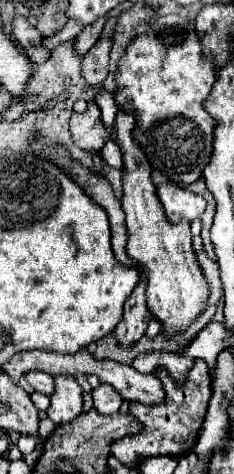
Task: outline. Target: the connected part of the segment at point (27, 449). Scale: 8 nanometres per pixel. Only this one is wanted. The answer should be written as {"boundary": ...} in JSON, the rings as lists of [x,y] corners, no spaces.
{"boundary":[[[22,434],[16,446],[20,448],[20,452],[22,452],[22,456],[26,456],[26,454],[30,454],[30,452],[34,452],[34,448],[36,448],[36,444],[40,444],[40,442],[42,442],[42,438],[36,438],[36,436],[26,436],[26,434]]]}

